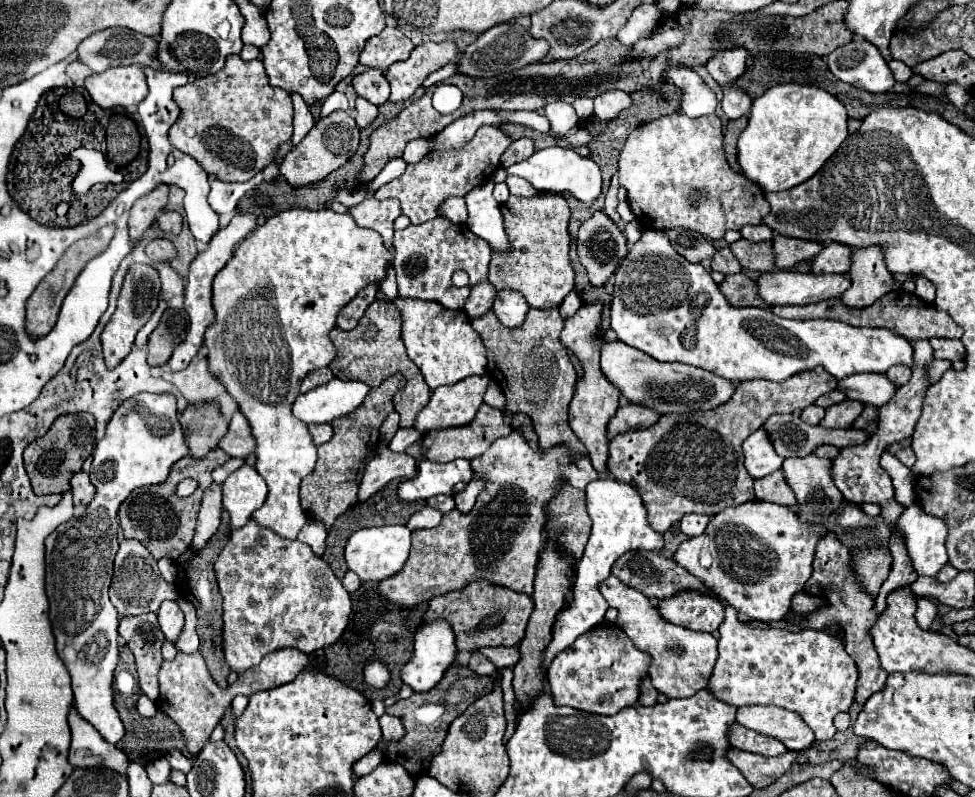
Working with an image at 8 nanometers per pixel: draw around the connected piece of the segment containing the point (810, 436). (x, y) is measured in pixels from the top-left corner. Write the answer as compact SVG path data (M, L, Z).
M773 414L773 416L769 416L763 422L761 428L767 432L775 452L781 458L803 458L803 456L813 454L813 450L823 446L823 444L833 444L837 448L857 446L857 444L863 444L869 438L865 432L853 430L853 428L847 428L847 430L827 430L823 426L811 426L811 424L805 424L797 414Z

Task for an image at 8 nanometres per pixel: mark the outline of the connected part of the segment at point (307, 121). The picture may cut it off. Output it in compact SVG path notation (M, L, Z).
M291 94L291 98L293 98L293 106L295 106L291 144L293 144L293 146L297 146L297 144L299 144L299 142L305 138L305 134L307 134L307 132L313 128L315 120L313 120L313 116L311 116L309 106L307 106L307 104L303 104L303 98L301 98L301 96Z

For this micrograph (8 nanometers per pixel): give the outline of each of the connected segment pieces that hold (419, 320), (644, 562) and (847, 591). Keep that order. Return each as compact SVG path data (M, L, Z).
M397 298L393 304L401 310L403 342L407 354L419 366L431 390L443 384L455 384L469 376L485 374L485 364L487 364L485 346L463 310L449 310L443 308L441 304L433 304L427 300L411 300L411 298Z
M629 550L629 552L625 552L619 560L615 560L611 574L617 576L627 586L643 592L645 596L649 594L651 598L657 598L657 600L671 598L671 596L675 596L679 592L687 592L687 590L699 592L699 594L705 594L705 596L713 596L713 598L719 600L719 596L711 588L707 588L699 578L695 578L693 574L689 574L675 560L665 558L665 556L661 556L661 554L653 552L653 550Z
M827 534L819 542L815 562L813 562L813 574L807 580L805 592L811 592L815 596L823 596L829 602L829 608L825 608L825 614L827 612L831 614L829 622L839 622L843 626L847 652L859 668L855 702L863 704L871 694L879 692L887 680L887 672L883 672L883 668L879 664L879 656L875 652L873 638L869 632L875 622L879 620L879 614L874 610L875 600L866 593L865 588L861 588L857 574L851 568L851 552L837 540L835 534Z

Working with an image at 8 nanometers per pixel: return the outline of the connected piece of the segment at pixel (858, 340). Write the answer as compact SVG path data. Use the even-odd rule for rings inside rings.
M645 230L641 234L641 240L629 250L627 258L615 272L611 328L615 330L619 340L649 356L655 356L655 360L659 362L693 364L697 368L715 372L717 376L723 376L731 382L755 378L779 382L787 376L793 376L795 372L809 370L819 364L823 364L825 370L837 380L861 372L883 374L895 364L903 364L909 368L915 364L911 342L889 330L855 328L839 320L787 320L775 316L769 308L731 306L711 274L701 264L691 264L681 254L677 254L671 248L667 236L663 236L663 232L659 230Z

